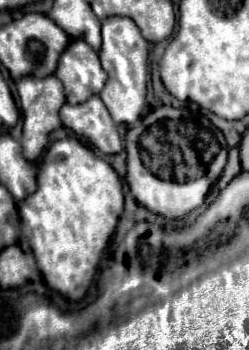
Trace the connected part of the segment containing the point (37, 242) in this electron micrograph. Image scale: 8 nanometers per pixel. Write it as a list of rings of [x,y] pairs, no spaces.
[[[64,138],[56,140],[48,148],[42,163],[36,166],[36,179],[37,177],[38,190],[26,200],[16,202],[21,219],[21,232],[26,232],[24,236],[29,242],[33,256],[36,256],[36,264],[40,264],[38,270],[42,272],[46,284],[62,296],[70,296],[70,300],[82,300],[88,292],[88,286],[92,284],[102,252],[116,230],[118,216],[124,210],[124,194],[118,174],[110,164],[100,160],[90,148],[82,146],[76,138]]]

